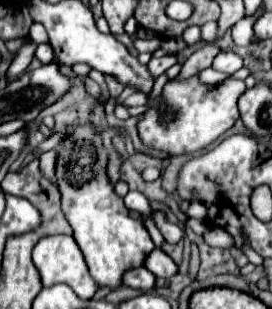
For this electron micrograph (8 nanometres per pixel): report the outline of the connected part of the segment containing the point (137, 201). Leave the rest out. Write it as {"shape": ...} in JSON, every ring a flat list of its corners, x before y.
{"shape":[[130,190,130,192,124,196,124,202,126,202,126,208,128,208,128,210,134,210,134,212,138,212,138,214,142,216,142,222,144,222,146,230,150,232,150,236,152,236,152,240,154,240,154,244,160,248,160,246,162,246,162,242,164,242,164,238,162,238,160,230,158,230,158,228,156,228,156,224,154,224,152,208,150,208,150,204,148,204,146,196,144,196,144,194,140,194,140,192,132,192,132,190]]}

